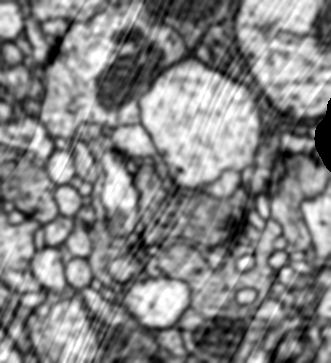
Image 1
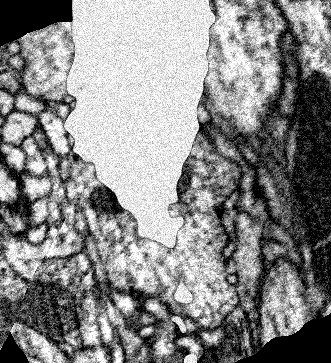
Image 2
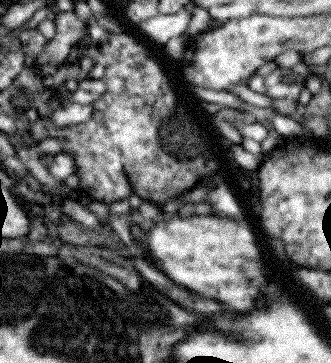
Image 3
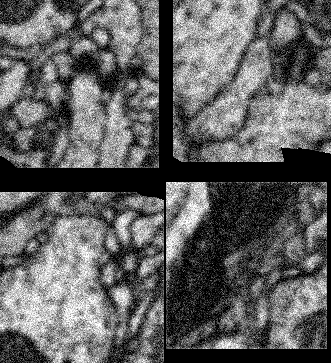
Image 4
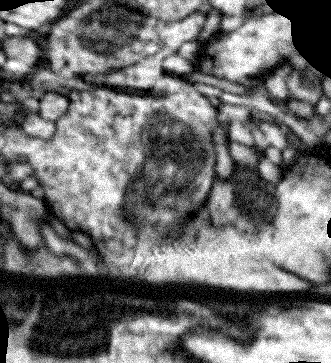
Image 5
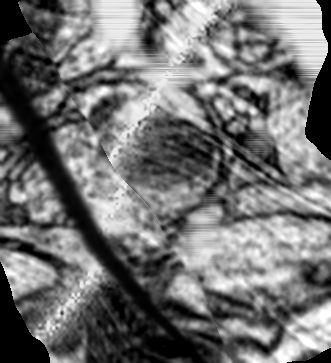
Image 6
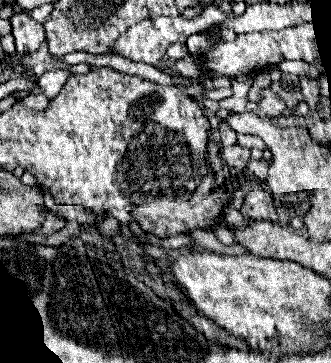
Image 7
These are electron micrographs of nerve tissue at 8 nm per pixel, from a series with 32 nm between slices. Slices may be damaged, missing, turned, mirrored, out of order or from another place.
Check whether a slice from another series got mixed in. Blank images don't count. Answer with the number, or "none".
1

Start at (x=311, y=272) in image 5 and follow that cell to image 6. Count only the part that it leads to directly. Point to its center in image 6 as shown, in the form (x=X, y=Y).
(x=320, y=199)

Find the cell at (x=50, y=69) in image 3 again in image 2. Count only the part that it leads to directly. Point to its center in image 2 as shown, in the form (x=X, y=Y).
(x=88, y=362)

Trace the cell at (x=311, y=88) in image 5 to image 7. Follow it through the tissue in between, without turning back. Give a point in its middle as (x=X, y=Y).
(x=289, y=90)

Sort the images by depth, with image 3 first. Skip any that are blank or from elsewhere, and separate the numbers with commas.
3, 5, 6, 7, 4, 2

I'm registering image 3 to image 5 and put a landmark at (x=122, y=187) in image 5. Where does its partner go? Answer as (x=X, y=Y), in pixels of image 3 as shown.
(x=156, y=120)

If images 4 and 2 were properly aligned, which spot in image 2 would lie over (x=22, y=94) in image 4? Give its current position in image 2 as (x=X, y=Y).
(x=38, y=130)

